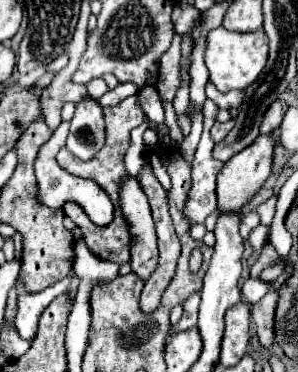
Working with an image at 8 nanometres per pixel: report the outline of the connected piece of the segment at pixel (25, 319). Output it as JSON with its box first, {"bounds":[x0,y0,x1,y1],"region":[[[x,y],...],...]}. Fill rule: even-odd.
{"bounds":[16,271,74,341],"region":[[[74,271],[68,273],[66,279],[62,279],[60,283],[56,283],[54,287],[48,287],[40,293],[26,293],[22,289],[18,289],[20,297],[18,297],[18,315],[16,315],[16,329],[20,333],[22,339],[26,341],[34,341],[36,337],[36,331],[38,331],[38,321],[40,321],[40,315],[44,313],[44,309],[48,307],[48,303],[52,299],[56,299],[58,295],[64,295],[70,287],[70,281],[72,281],[72,275]]]}

